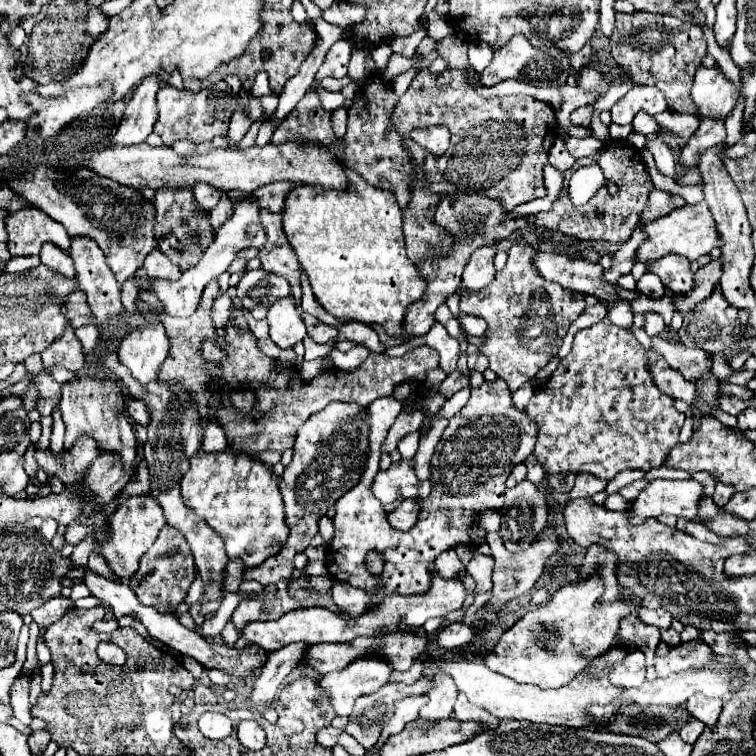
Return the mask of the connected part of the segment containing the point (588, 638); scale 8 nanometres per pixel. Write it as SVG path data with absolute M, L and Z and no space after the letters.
M593 573L593 577L577 583L563 585L543 607L525 613L501 635L493 653L483 657L485 665L517 683L529 683L541 689L555 689L571 683L573 677L589 663L589 659L611 649L619 631L619 621L629 617L641 603L639 597L627 591L623 591L617 601L599 603L601 595L603 579L599 573Z

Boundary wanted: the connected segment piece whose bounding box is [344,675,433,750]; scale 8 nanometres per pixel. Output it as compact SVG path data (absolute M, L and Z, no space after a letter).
M423 675L415 684L388 683L376 693L361 696L355 702L344 731L368 750L377 743L385 724L393 716L396 699L407 695L425 695L431 689L431 677Z

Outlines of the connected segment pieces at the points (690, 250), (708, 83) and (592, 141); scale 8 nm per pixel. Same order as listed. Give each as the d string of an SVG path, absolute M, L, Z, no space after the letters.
M695 203L695 205L683 205L681 209L675 209L673 213L651 221L645 225L645 231L649 235L649 239L639 247L637 251L637 259L641 263L645 261L655 261L659 257L665 257L669 253L677 253L677 255L685 255L689 261L697 261L701 255L709 253L715 247L721 247L723 241L719 239L715 221L707 209L707 203Z
M719 65L699 67L691 95L703 117L723 117L735 107L739 99L739 85L729 81Z
M565 135L565 145L573 157L595 157L603 149L603 141L599 141L595 137L573 139L573 137Z

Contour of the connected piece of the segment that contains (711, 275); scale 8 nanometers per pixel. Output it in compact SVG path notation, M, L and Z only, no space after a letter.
M713 259L707 265L703 265L703 269L695 273L695 289L677 301L677 311L681 311L685 315L687 311L691 311L691 307L695 307L697 303L711 297L711 291L715 287L719 287L721 269L723 269L721 259Z

